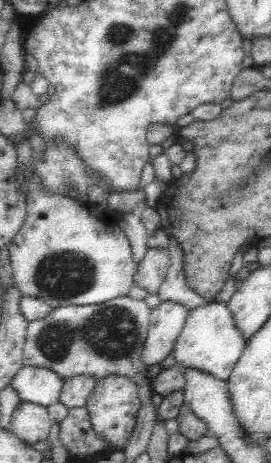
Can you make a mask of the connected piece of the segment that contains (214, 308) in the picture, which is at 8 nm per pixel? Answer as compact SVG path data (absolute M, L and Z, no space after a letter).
M213 300L205 306L192 308L183 333L173 346L179 366L195 367L211 376L227 381L248 340L237 327L235 317L226 302Z

